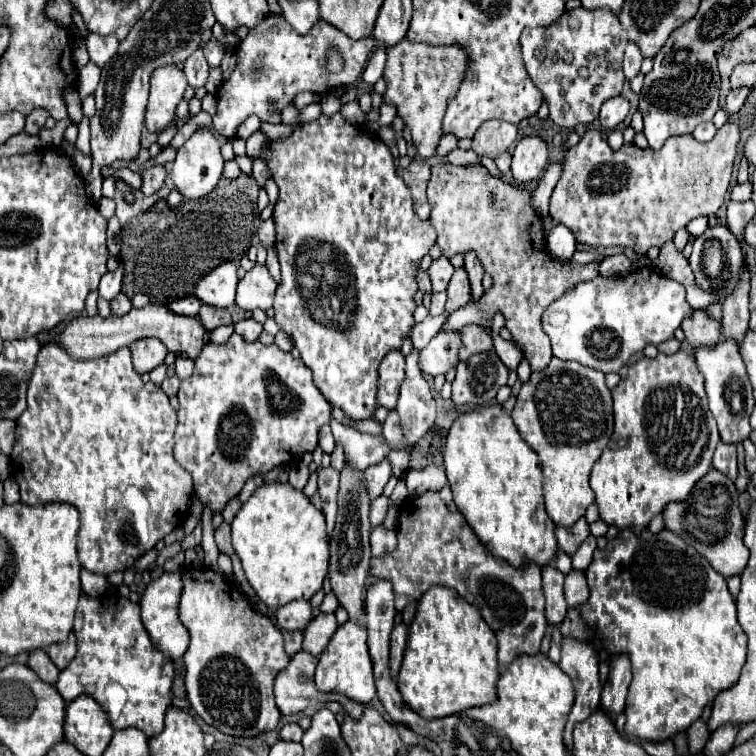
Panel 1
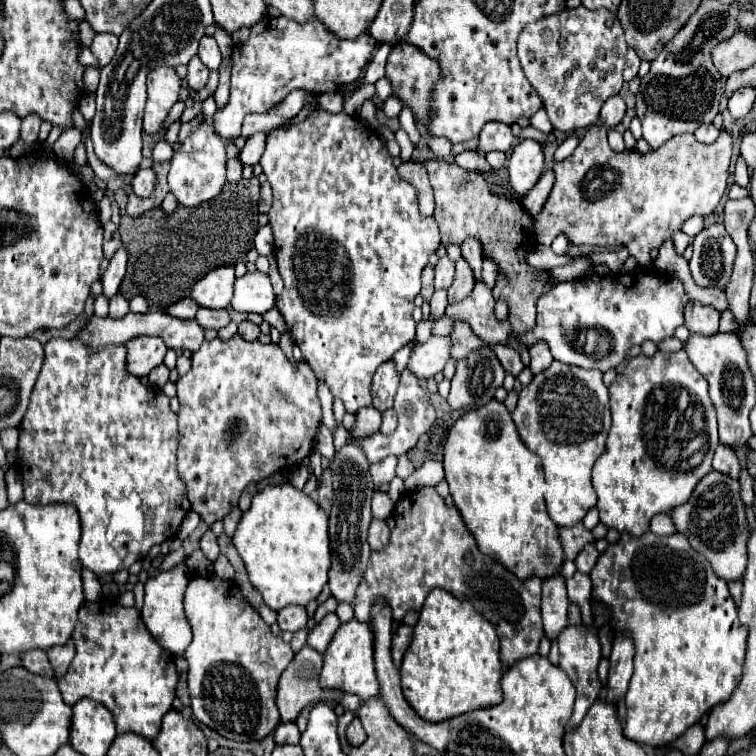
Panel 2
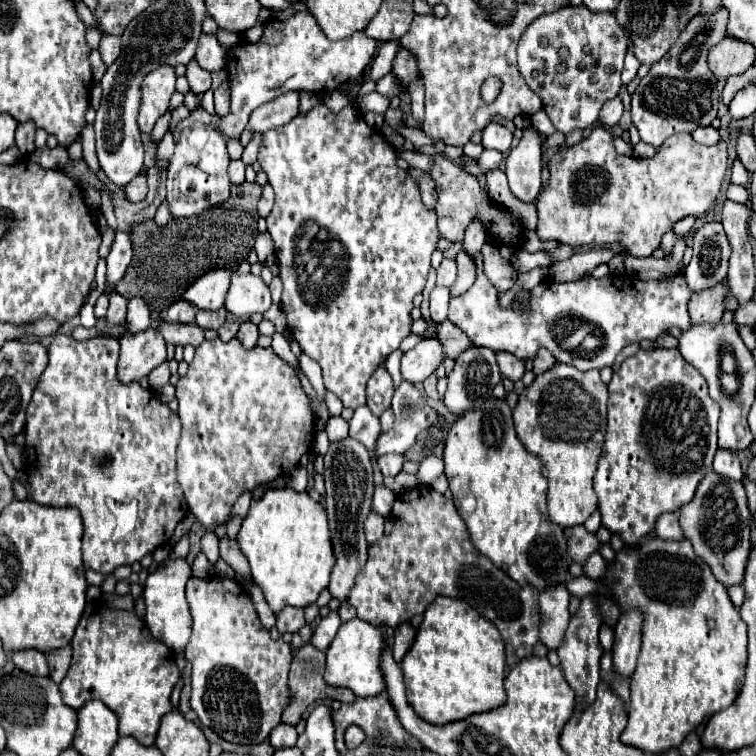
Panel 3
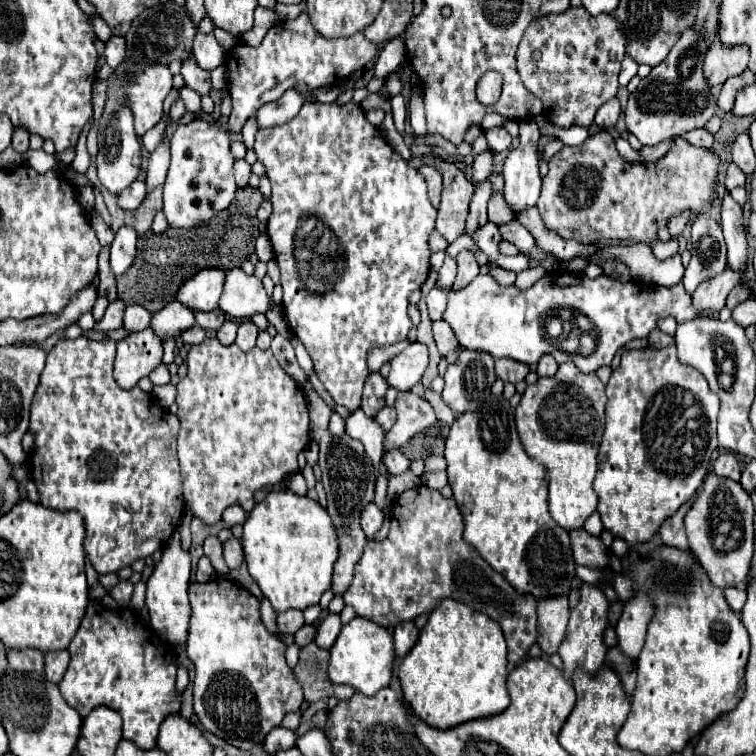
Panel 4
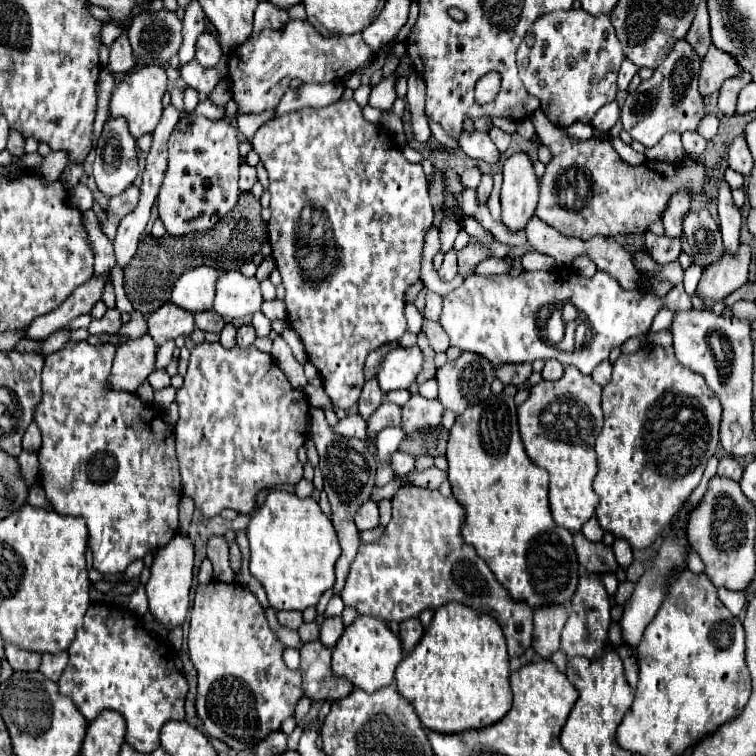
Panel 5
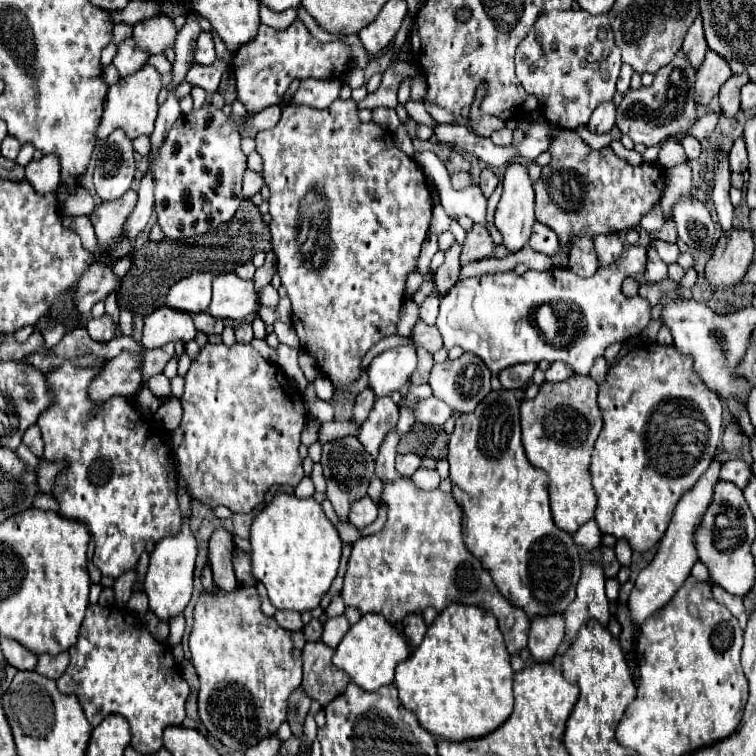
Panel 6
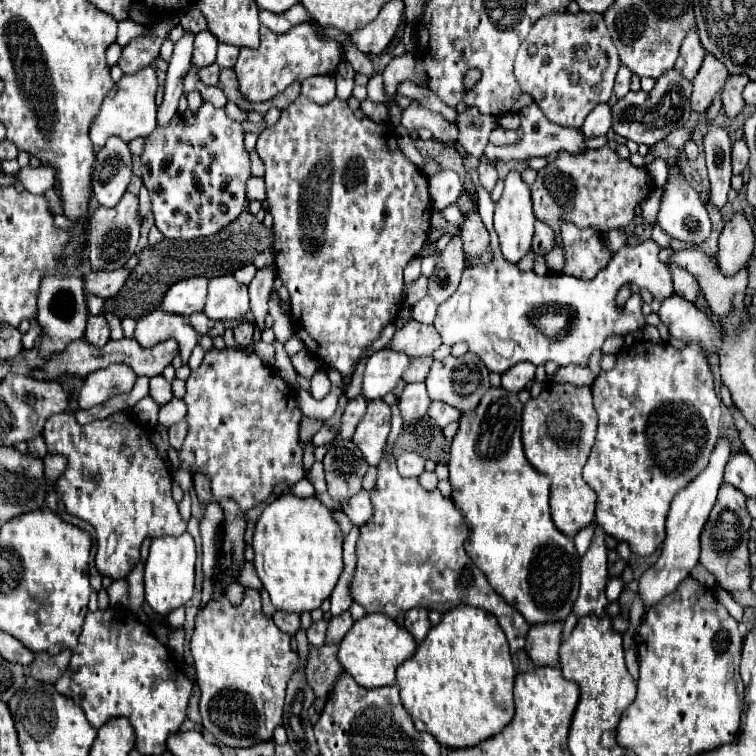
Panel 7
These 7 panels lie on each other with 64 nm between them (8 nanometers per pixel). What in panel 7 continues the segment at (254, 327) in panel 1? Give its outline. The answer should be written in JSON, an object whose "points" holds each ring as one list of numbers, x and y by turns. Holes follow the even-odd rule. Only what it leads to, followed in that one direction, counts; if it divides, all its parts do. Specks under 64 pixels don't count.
{"points":[[240,322,238,326,234,326,234,338,238,344,250,344,252,342,252,334,254,334,254,324,250,322]]}

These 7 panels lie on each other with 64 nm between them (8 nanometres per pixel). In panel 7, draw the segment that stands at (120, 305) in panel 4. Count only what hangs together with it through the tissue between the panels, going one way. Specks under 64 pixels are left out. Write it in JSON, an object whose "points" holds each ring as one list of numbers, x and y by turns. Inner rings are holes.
{"points":[[102,314,88,318,84,338,92,346,104,346,110,340,110,328,108,328,108,322,106,322,106,318]]}

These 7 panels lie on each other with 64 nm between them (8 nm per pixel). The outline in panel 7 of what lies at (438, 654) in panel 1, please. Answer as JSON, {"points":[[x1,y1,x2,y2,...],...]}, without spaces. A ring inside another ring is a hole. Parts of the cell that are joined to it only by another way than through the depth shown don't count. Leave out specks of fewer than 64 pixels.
{"points":[[458,606,446,612,438,626,430,628,426,640,418,646,416,654,398,666,396,684,400,686,400,698,404,708,414,720,418,732,432,734,446,748,472,748,494,734,500,734,514,718,514,664,506,644,506,636,494,616,482,608]]}

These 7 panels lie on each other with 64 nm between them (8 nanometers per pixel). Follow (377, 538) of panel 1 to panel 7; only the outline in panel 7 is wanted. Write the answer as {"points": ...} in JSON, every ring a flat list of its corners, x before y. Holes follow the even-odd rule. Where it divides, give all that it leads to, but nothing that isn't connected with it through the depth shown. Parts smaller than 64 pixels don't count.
{"points":[[360,490,358,494,342,500,342,510,346,512,346,516,354,526,362,526,372,516,372,504,368,492]]}

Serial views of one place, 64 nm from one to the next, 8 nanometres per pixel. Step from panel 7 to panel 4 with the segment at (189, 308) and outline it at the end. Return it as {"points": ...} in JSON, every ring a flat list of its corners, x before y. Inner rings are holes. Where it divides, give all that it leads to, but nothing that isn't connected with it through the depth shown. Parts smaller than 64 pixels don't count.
{"points":[[206,268,188,278,176,292,176,300,190,310,214,310,218,308,218,296,222,294,224,272,218,268]]}

